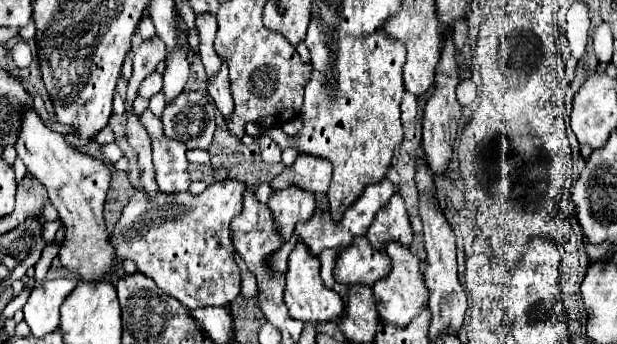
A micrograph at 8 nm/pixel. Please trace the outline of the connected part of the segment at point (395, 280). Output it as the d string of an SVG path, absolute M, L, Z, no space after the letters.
M389 240L385 244L385 252L391 260L391 272L381 278L379 282L375 282L373 286L373 294L375 294L375 304L377 304L377 312L379 316L395 326L405 326L407 322L411 322L411 318L415 318L415 314L419 314L429 298L429 292L425 288L425 280L421 274L421 262L415 254L409 252L409 248L403 248L399 242Z

